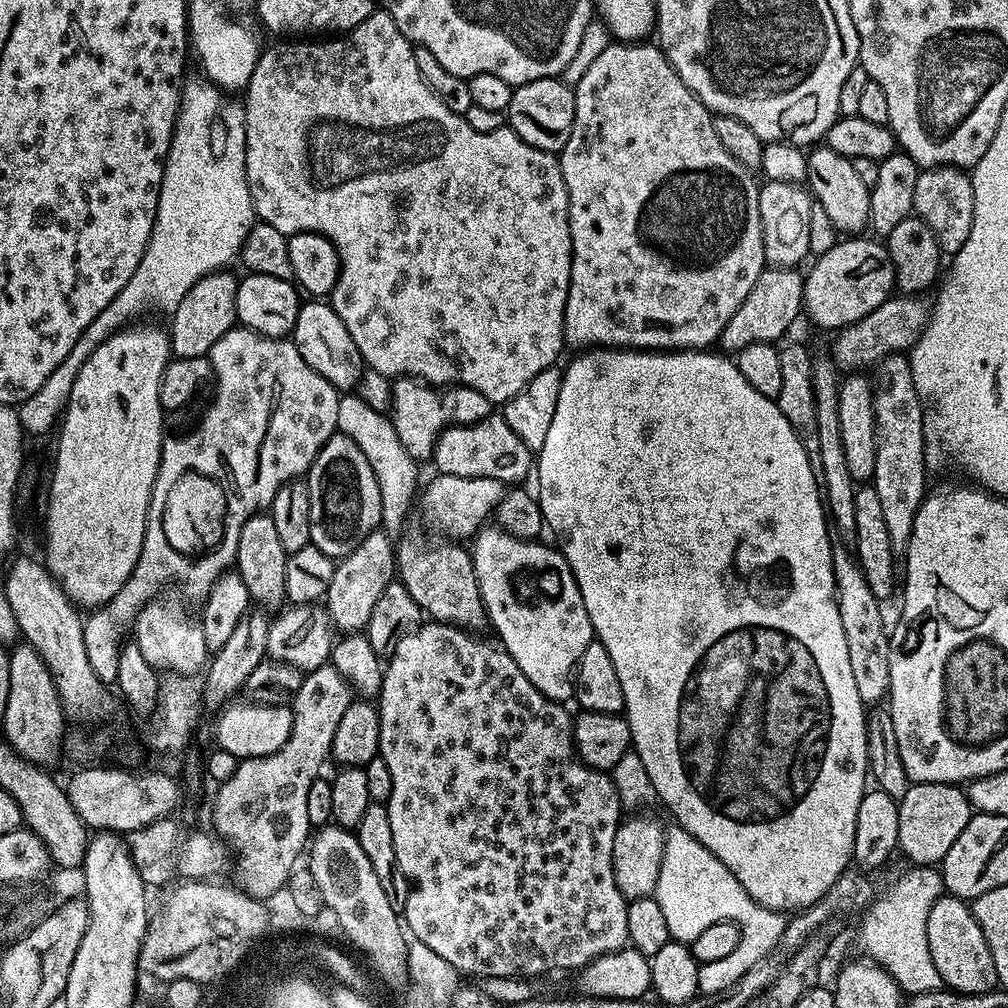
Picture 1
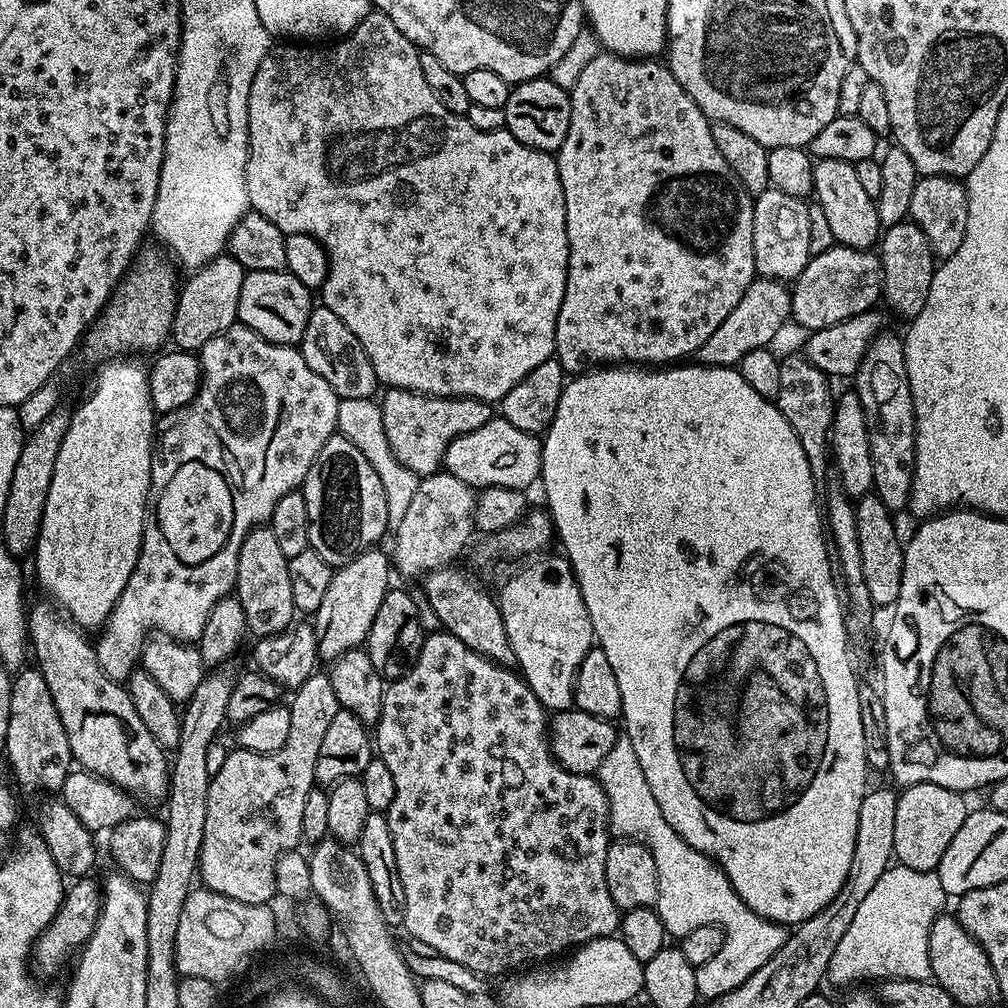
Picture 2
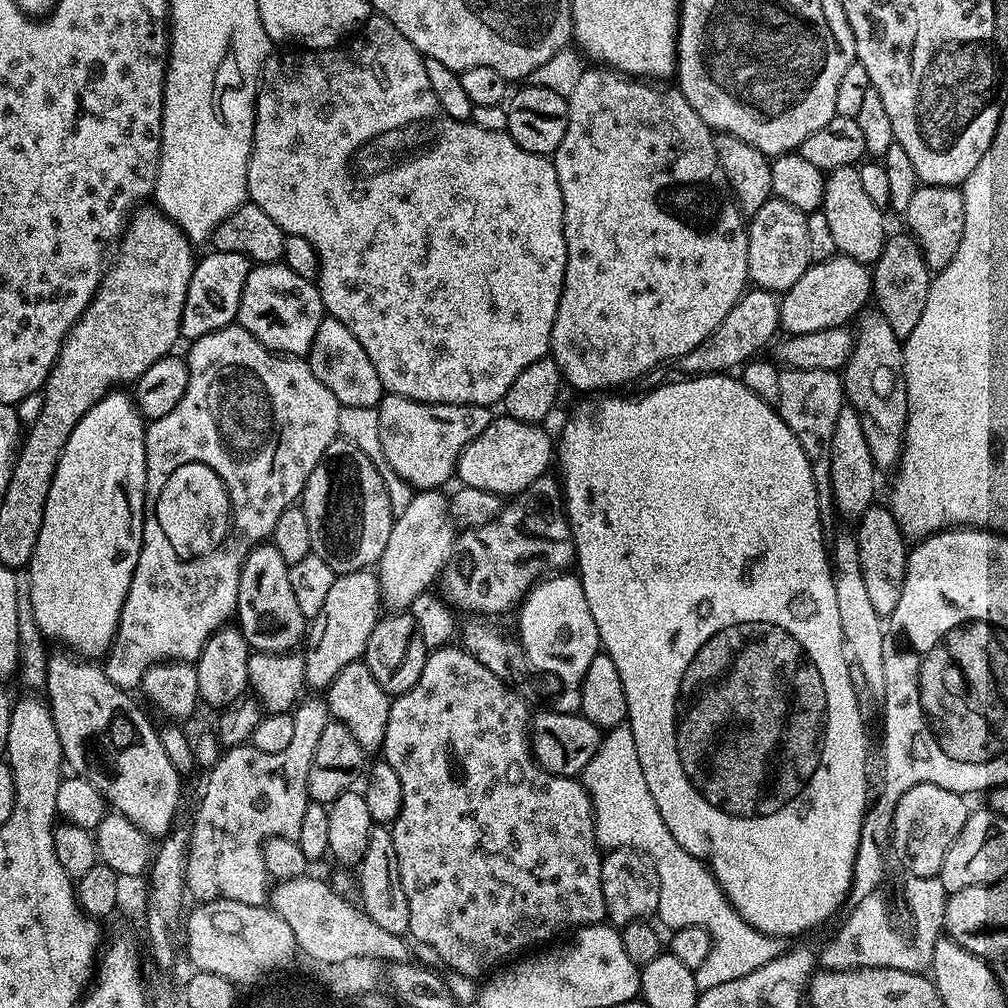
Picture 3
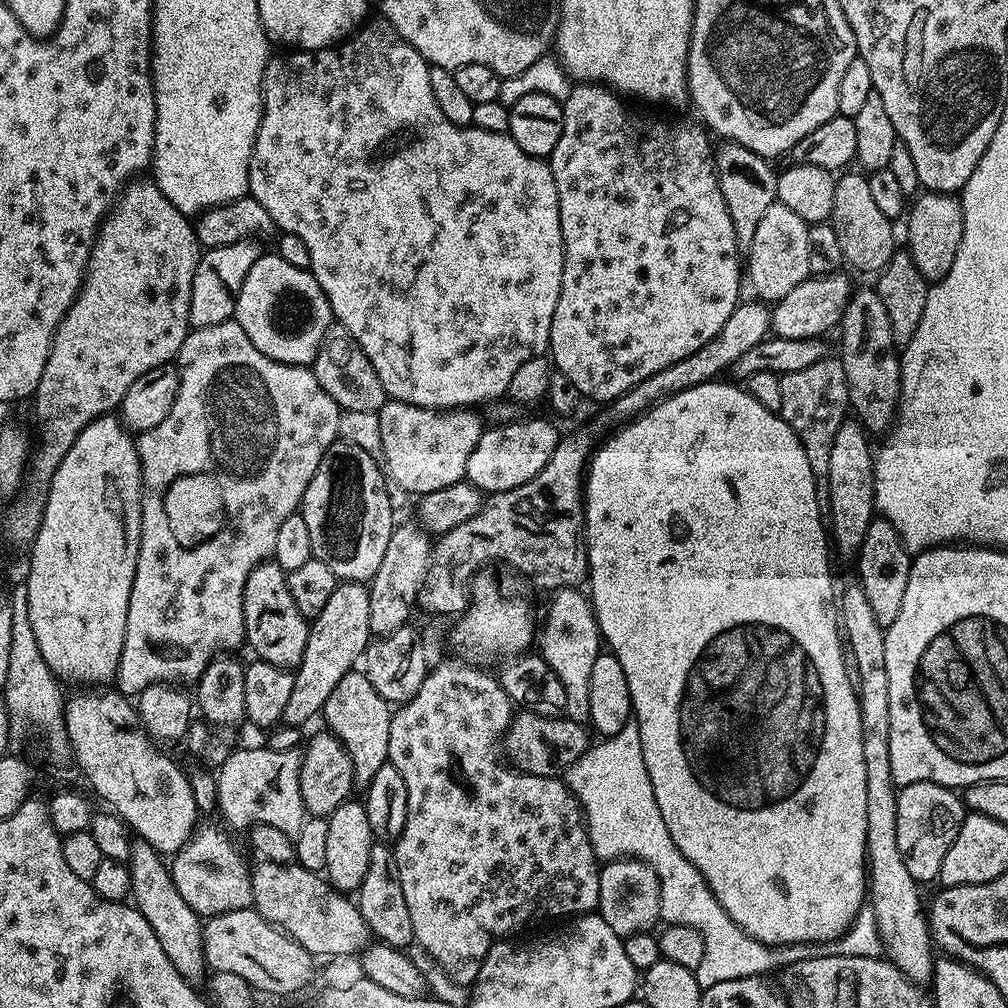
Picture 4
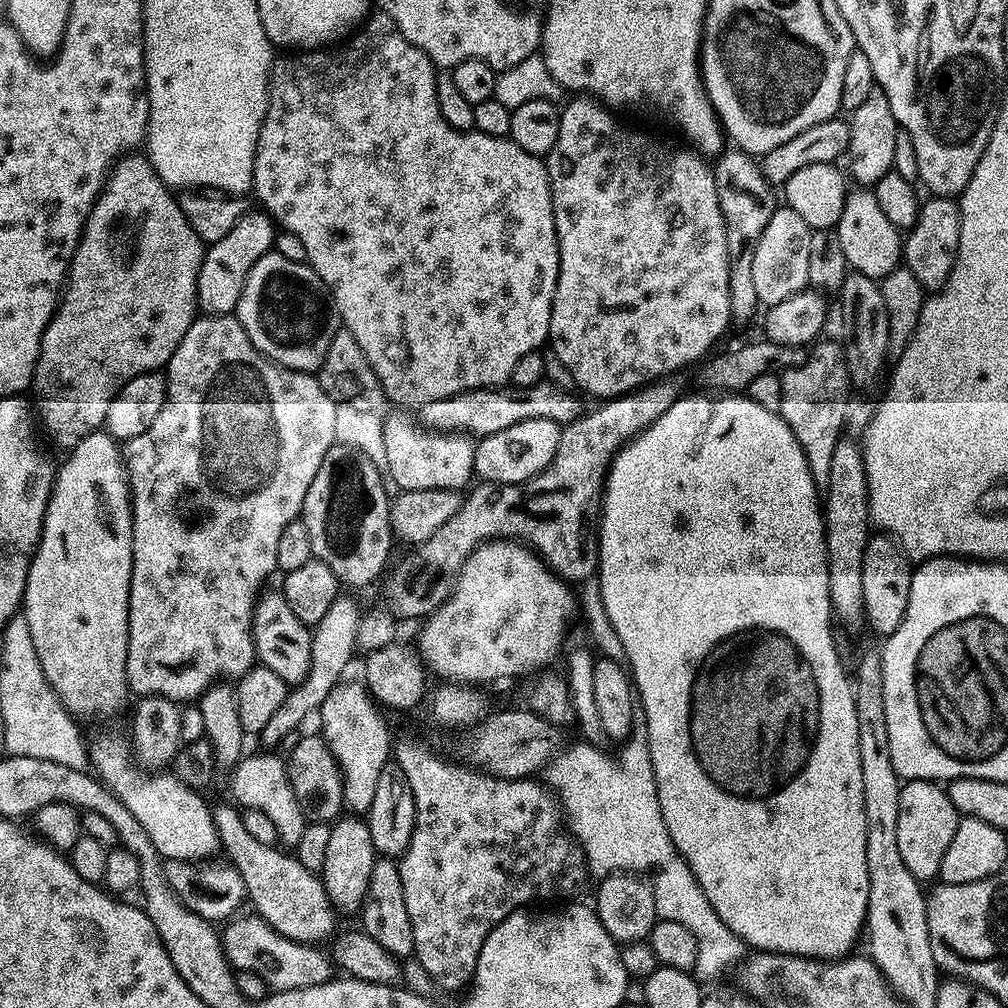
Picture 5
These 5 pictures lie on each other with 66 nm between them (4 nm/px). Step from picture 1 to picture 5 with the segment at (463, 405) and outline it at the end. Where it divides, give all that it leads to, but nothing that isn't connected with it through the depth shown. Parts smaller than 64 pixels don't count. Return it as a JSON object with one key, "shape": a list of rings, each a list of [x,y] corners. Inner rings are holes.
{"shape":[[[392,410],[384,416],[384,437],[386,438],[386,476],[397,485],[397,489],[410,490],[464,490],[469,487],[468,479],[473,479],[474,454],[476,444],[464,434],[445,434],[423,427],[415,415],[407,416],[407,411]]]}

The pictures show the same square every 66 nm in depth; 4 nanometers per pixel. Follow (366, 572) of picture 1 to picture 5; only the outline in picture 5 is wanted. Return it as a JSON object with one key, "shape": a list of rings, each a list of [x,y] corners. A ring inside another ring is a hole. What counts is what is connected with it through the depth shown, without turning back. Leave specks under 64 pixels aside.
{"shape":[[[347,594],[337,596],[334,606],[330,606],[326,618],[318,622],[312,628],[312,649],[310,650],[310,670],[301,684],[289,687],[286,694],[286,702],[274,710],[274,715],[270,717],[270,722],[262,726],[258,733],[258,740],[264,744],[280,744],[284,736],[288,736],[308,715],[313,715],[314,710],[319,710],[322,702],[326,702],[326,694],[334,690],[334,686],[339,684],[344,672],[348,668],[348,663],[352,660],[352,655],[357,655],[358,649],[356,639],[358,638],[358,622],[362,615],[362,608],[359,608]]]}

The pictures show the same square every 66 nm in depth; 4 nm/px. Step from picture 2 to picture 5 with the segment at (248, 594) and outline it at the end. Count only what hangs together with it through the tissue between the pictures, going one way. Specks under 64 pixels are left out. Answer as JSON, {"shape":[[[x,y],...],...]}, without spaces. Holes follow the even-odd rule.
{"shape":[[[261,591],[256,599],[256,609],[252,615],[252,637],[256,647],[256,659],[263,667],[274,670],[282,682],[290,686],[301,684],[310,670],[310,650],[312,649],[312,628],[301,622],[290,610],[283,591]]]}

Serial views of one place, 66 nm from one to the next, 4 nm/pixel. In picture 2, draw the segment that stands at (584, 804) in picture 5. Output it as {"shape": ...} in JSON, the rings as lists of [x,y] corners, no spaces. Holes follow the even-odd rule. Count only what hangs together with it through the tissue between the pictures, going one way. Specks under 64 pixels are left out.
{"shape":[[[626,734],[617,738],[614,742],[614,750],[606,754],[598,773],[598,779],[608,799],[608,826],[611,835],[616,838],[638,840],[647,846],[650,854],[654,854],[654,866],[658,866],[658,898],[654,907],[656,913],[662,918],[662,926],[668,931],[669,937],[679,938],[690,934],[690,930],[698,930],[698,926],[710,926],[711,924],[717,924],[724,932],[722,950],[718,950],[718,954],[714,954],[714,958],[710,958],[706,966],[696,969],[697,997],[701,1001],[711,1002],[717,1000],[719,996],[730,994],[730,990],[742,986],[742,982],[746,982],[746,978],[750,978],[754,970],[762,970],[762,966],[770,962],[774,951],[772,921],[764,920],[758,914],[754,914],[754,910],[750,910],[750,906],[746,906],[746,902],[738,898],[730,878],[726,878],[726,874],[715,859],[694,850],[694,846],[686,843],[678,834],[678,830],[674,830],[674,826],[666,822],[666,817],[662,814],[662,806],[654,802],[654,794],[646,783],[646,774],[642,774],[638,754],[634,754],[634,742],[630,742]]]}

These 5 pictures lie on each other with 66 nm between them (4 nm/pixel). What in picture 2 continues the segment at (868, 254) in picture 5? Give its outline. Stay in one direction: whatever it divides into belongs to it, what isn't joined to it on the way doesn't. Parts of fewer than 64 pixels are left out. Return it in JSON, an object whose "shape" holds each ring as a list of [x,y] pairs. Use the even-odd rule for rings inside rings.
{"shape":[[[838,158],[816,160],[814,163],[814,186],[812,187],[815,203],[822,206],[826,214],[830,231],[834,233],[836,244],[845,248],[871,249],[882,235],[882,225],[874,197],[866,194],[858,179],[855,164],[842,162]]]}

